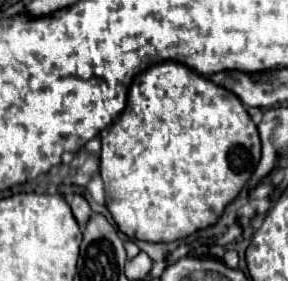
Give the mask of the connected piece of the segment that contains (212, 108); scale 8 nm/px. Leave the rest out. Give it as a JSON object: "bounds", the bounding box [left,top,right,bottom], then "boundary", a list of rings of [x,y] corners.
{"bounds":[100,61,260,243],"boundary":[[[162,61],[162,63],[156,63],[134,77],[134,81],[128,89],[126,109],[116,117],[116,121],[108,127],[108,133],[102,137],[100,173],[104,179],[104,189],[106,189],[106,207],[112,215],[112,219],[116,221],[118,229],[124,235],[128,235],[130,239],[142,239],[142,241],[152,241],[152,243],[184,239],[184,237],[190,237],[192,233],[196,233],[198,229],[204,229],[204,227],[218,221],[224,207],[242,191],[244,183],[254,173],[258,161],[260,161],[260,137],[258,137],[258,129],[256,129],[254,121],[250,119],[244,103],[232,91],[226,91],[224,87],[212,83],[208,77],[198,75],[194,69],[186,67],[184,63]]]}

